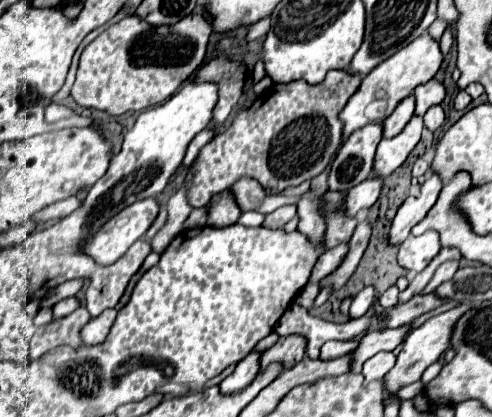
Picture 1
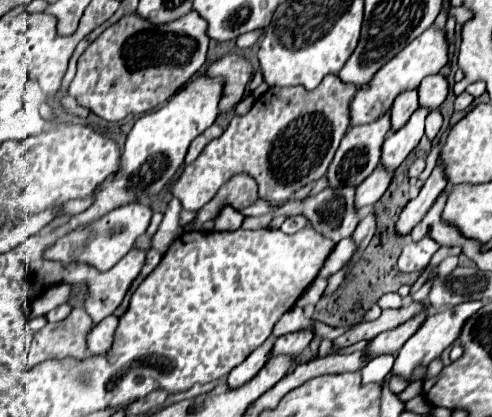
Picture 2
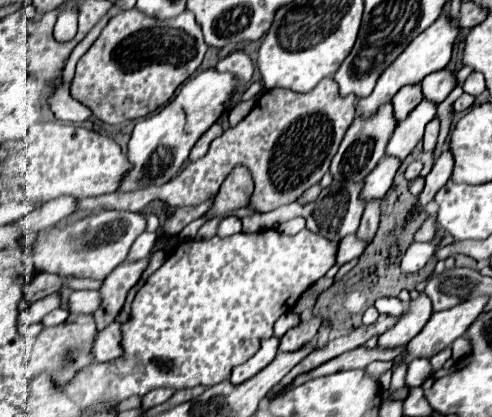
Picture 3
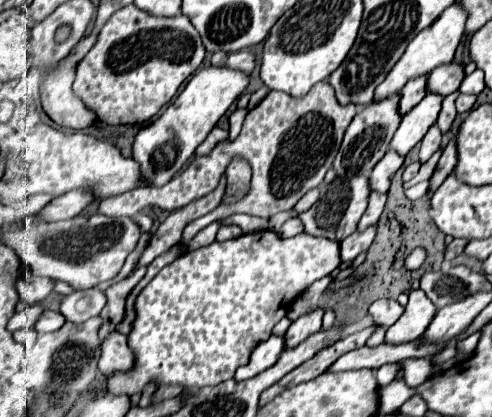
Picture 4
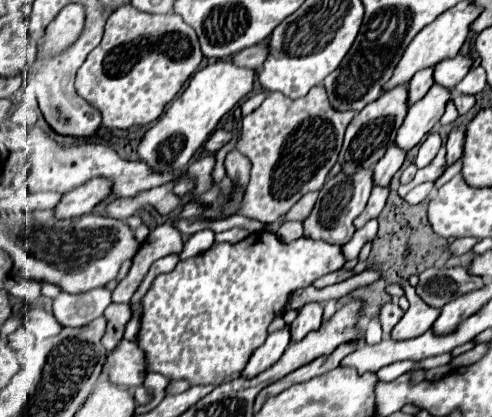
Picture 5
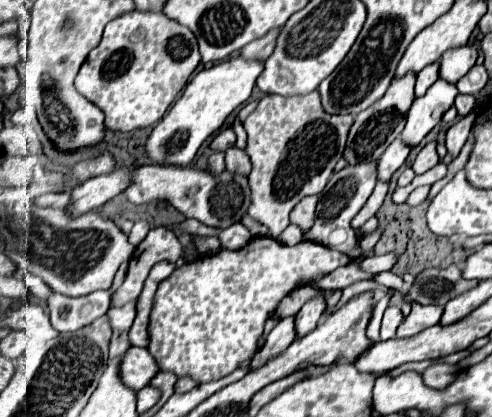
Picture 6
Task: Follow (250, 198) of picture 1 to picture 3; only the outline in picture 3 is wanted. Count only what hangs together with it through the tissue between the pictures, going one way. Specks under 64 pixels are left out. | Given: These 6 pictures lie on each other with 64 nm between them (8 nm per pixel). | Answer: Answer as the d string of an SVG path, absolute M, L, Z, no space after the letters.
M236 168L230 172L230 176L220 186L220 192L216 194L210 210L206 212L208 218L222 218L226 214L234 214L238 208L250 204L250 196L254 192L252 176L246 168Z

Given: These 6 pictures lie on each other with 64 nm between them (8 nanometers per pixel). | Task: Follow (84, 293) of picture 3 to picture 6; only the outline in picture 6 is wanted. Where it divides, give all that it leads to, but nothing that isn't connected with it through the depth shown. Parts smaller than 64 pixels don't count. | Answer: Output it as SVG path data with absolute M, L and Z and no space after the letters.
M127 262L120 265L108 290L96 290L82 298L68 298L62 294L48 296L52 326L58 332L74 332L88 326L96 318L104 316L106 310L110 308L110 296L122 285L127 269Z

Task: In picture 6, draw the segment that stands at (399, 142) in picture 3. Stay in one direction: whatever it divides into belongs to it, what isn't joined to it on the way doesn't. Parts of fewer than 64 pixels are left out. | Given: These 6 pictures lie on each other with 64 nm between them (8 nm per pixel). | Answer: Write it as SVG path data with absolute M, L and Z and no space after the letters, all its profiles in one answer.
M436 80L420 100L414 100L400 140L410 148L420 144L422 138L442 120L442 114L454 104L456 94L456 86Z

